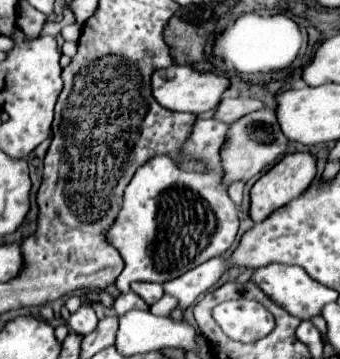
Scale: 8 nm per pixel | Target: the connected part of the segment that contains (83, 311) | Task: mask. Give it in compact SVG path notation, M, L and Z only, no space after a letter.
M89 302L85 306L81 306L75 314L71 314L69 318L69 328L81 336L87 336L91 334L95 328L97 328L97 316L93 312L93 308L89 306Z

